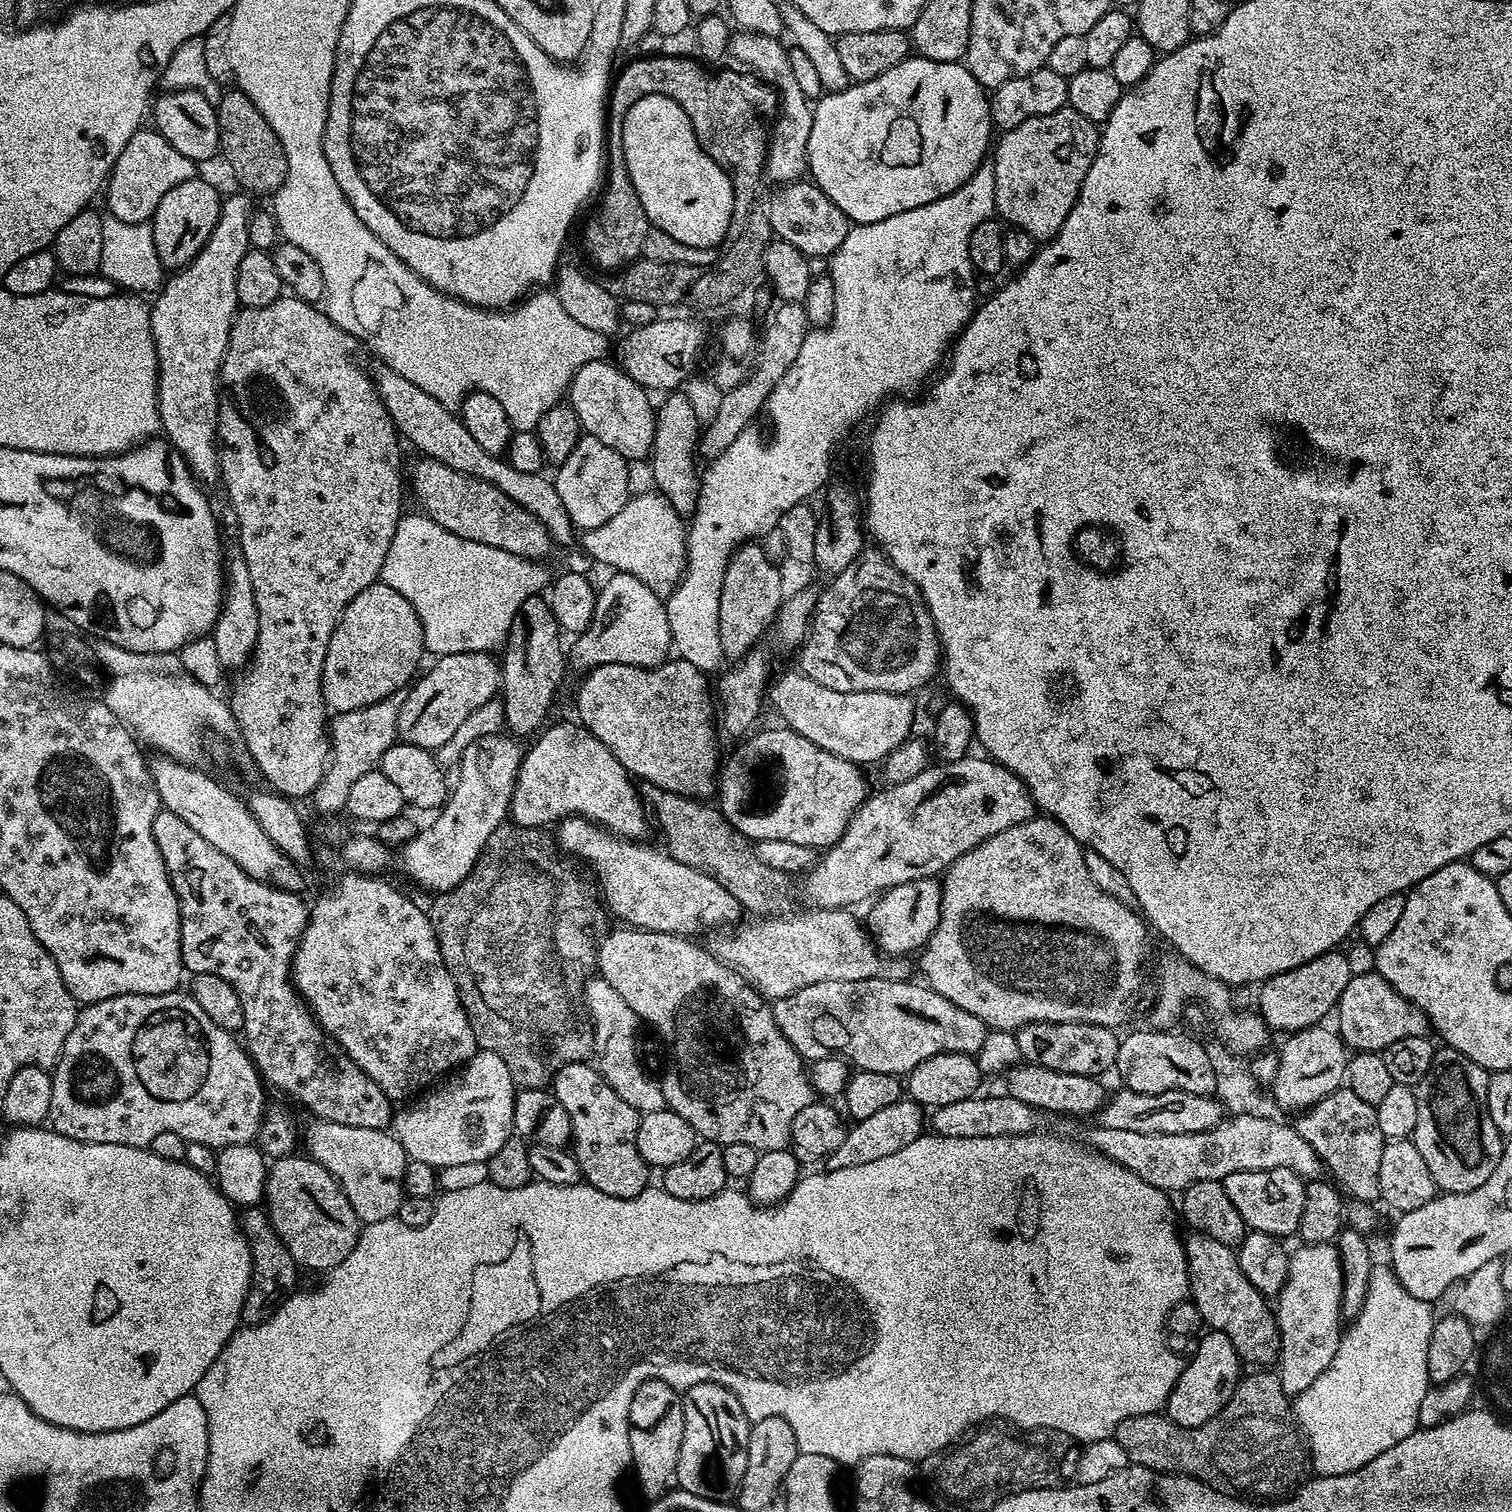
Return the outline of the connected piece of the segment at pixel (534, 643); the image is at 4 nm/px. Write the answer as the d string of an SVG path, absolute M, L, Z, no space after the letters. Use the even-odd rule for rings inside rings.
M531 594L522 602L520 612L514 618L512 629L508 635L508 643L502 649L502 663L500 664L500 687L502 701L505 708L505 725L507 731L513 737L531 737L536 727L539 729L545 723L548 711L552 708L552 703L556 700L556 691L560 688L560 683L564 680L564 664L566 668L566 648L560 645L562 629L560 623L554 618L554 610L547 599L544 600L539 594Z

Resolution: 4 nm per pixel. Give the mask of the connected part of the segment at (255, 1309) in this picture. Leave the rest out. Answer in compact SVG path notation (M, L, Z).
M263 1207L243 1209L239 1213L238 1223L241 1234L250 1246L252 1259L252 1284L248 1287L248 1296L244 1300L244 1316L249 1321L259 1322L267 1318L269 1312L297 1291L298 1265L296 1259L290 1254L290 1250L286 1250L282 1238L278 1238L267 1211Z

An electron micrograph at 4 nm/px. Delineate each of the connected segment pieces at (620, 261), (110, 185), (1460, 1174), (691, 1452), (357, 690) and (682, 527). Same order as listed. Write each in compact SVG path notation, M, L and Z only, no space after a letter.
M606 168L606 188L596 212L594 220L590 221L584 230L584 244L589 256L602 268L608 269L608 272L623 270L632 261L641 258L643 242L649 232L648 215L642 210L642 202L634 190L634 182L630 180L628 172L622 174L622 180L616 180L616 168Z
M141 127L139 132L126 142L126 150L118 154L118 162L108 175L106 185L106 196L108 192L108 212L121 220L131 224L147 224L151 221L152 215L158 210L158 202L162 202L163 196L174 190L187 180L197 179L197 161L187 156L183 147L171 144L164 137L165 133L160 130L153 130L151 127Z
M1444 1046L1437 1051L1430 1070L1426 1070L1426 1078L1415 1085L1418 1126L1414 1126L1410 1139L1441 1193L1478 1190L1504 1157L1505 1137L1490 1122L1490 1110L1486 1110L1489 1075L1487 1068L1466 1058L1466 1054Z
M702 1382L687 1389L684 1402L682 1450L678 1450L678 1466L674 1477L681 1489L699 1498L732 1502L740 1491L742 1474L746 1474L748 1430L750 1421L742 1410L742 1402L726 1386Z
M383 582L371 584L346 606L330 638L320 679L325 705L333 713L349 712L397 695L413 683L423 656L422 622L418 622L414 606Z
M661 494L633 495L606 522L583 533L584 548L600 564L612 572L634 574L662 598L667 598L680 583L687 566L687 538L685 521Z

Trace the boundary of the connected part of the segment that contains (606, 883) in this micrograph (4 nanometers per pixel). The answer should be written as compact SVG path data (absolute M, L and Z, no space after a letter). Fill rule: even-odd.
M565 816L556 830L558 844L560 839L566 851L573 852L596 871L596 880L600 883L598 892L607 911L625 925L642 928L646 932L669 932L692 938L699 928L720 928L723 924L732 926L741 919L742 907L734 895L714 878L679 864L667 851L659 848L659 852L644 844L648 842L614 836L583 816Z

